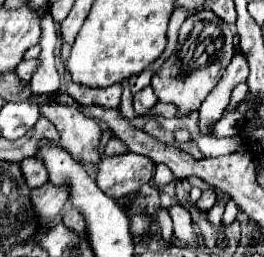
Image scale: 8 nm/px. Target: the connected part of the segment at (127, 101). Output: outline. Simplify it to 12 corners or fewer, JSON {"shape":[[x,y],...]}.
{"shape":[[128,80],[121,83],[120,109],[131,121],[138,115],[133,109],[132,93]]}

